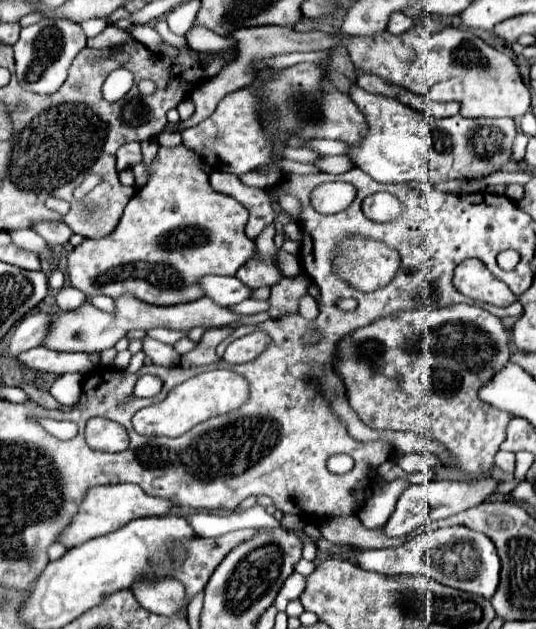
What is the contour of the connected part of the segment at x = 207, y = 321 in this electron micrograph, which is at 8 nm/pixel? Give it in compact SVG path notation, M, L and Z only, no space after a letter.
M123 294L115 300L115 314L107 314L93 304L83 304L77 310L71 312L59 312L53 318L51 330L45 338L45 346L61 352L103 352L107 348L113 348L117 340L125 338L129 330L151 330L151 328L169 328L169 330L191 330L195 326L203 328L219 328L219 326L237 326L237 324L257 324L265 322L269 316L267 312L253 314L253 316L237 316L227 308L217 306L215 302L209 302L209 298L199 298L187 304L175 304L175 306L153 306L147 304L133 294Z

